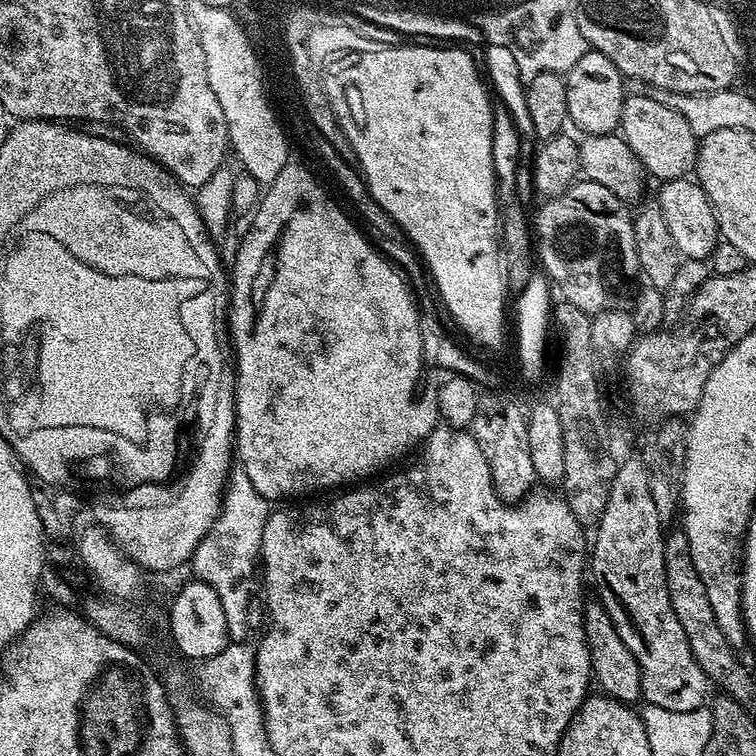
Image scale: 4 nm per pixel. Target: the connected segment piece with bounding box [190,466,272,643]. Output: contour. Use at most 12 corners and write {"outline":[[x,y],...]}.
{"outline":[[243,468],[190,559],[249,639],[251,578],[271,503]]}

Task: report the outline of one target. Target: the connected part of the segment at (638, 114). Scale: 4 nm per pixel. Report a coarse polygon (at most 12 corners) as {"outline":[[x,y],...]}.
{"outline":[[650,94],[625,99],[618,132],[657,181],[695,169],[698,138]]}

